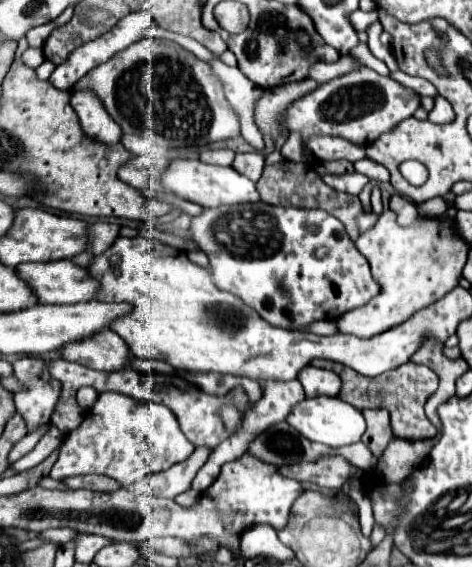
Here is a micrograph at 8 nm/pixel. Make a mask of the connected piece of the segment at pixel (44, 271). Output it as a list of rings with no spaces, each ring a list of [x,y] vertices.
[[[51,261],[51,263],[23,263],[17,269],[17,275],[23,275],[27,285],[31,283],[31,291],[39,303],[79,303],[91,301],[99,289],[99,281],[87,275],[83,267],[73,265],[71,261]]]

